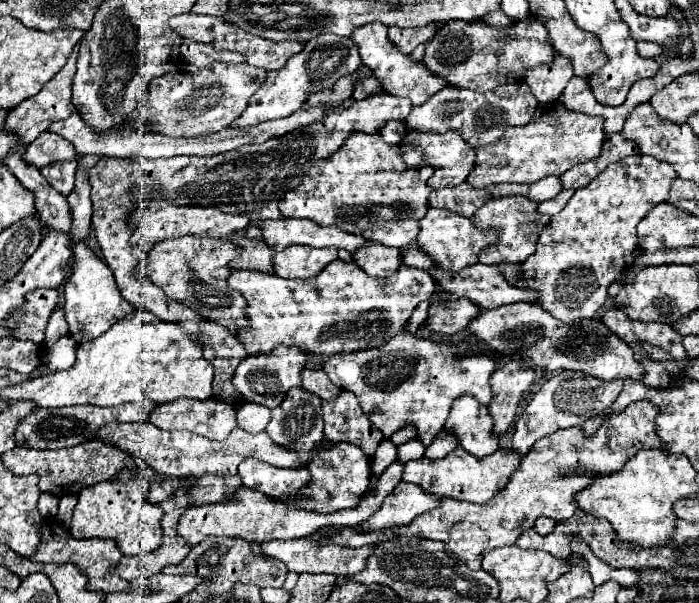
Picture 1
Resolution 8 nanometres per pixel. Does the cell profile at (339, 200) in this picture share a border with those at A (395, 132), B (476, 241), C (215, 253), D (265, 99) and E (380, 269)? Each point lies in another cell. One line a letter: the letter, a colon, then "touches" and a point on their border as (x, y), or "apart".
A: touches (387, 142)
B: touches (418, 225)
C: apart
D: apart
E: touches (384, 244)

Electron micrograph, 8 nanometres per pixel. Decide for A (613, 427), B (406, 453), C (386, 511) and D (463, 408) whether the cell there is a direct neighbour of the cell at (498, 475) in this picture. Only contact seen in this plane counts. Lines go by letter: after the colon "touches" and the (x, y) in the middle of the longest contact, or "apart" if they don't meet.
A: touches (492, 496)
B: touches (413, 459)
C: touches (421, 488)
D: touches (476, 456)

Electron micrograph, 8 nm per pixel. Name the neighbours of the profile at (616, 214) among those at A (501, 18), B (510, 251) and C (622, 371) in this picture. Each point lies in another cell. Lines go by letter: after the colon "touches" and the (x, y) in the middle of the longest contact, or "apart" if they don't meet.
A: apart
B: touches (537, 241)
C: touches (559, 319)

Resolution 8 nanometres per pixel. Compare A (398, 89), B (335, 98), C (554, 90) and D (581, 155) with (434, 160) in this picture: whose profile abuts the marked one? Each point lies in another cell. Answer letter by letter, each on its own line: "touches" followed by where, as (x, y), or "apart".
A: apart
B: apart
C: apart
D: touches (473, 166)

